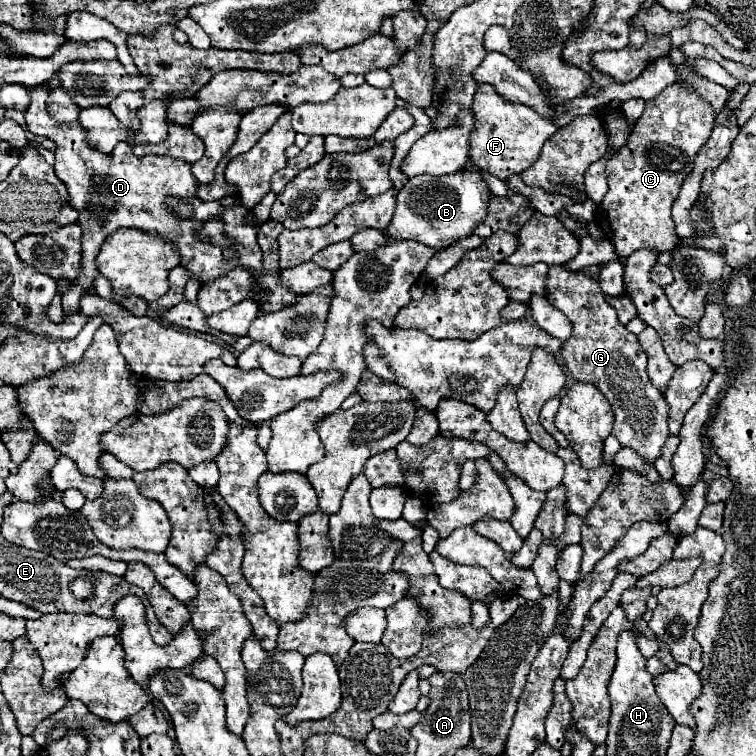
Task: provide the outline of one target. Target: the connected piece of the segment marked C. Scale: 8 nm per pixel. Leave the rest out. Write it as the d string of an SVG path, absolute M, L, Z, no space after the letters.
M687 85L665 87L655 99L645 103L645 111L635 125L629 141L607 161L609 191L599 205L595 221L605 237L615 245L619 257L629 257L643 247L673 251L679 237L671 219L671 205L679 187L693 171L695 155L713 131L717 113L703 97L697 97Z

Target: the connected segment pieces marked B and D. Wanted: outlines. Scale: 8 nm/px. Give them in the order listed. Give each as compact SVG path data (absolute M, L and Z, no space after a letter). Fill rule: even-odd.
M451 173L443 177L421 175L409 179L397 195L397 207L391 223L383 229L387 243L419 241L435 251L449 247L453 241L471 235L473 227L483 221L489 205L489 189L481 173Z
M37 85L29 89L31 105L25 111L27 129L33 135L47 137L55 143L55 175L65 183L69 191L69 205L79 211L77 225L81 225L81 273L73 281L71 289L63 295L63 311L65 315L79 311L79 301L85 293L93 291L93 281L97 277L95 257L99 253L99 245L105 241L107 233L117 231L119 227L137 227L143 231L157 231L159 235L173 241L181 251L181 265L189 271L189 275L197 275L201 283L213 281L219 275L225 275L235 265L243 265L253 275L261 275L263 261L261 261L261 247L257 243L257 229L245 225L247 209L243 205L235 205L233 209L221 209L219 201L203 203L195 197L197 179L189 171L191 165L181 159L161 157L161 155L145 155L135 157L127 143L121 143L113 155L105 155L97 149L91 149L85 139L85 131L77 121L65 125L53 121L45 109L45 99L49 89ZM167 195L191 201L195 207L193 219L179 221L167 207ZM205 217L225 217L225 233L237 241L237 249L241 253L233 253L233 249L221 249L219 245L209 245L209 241L197 241L193 237L193 229L205 221Z

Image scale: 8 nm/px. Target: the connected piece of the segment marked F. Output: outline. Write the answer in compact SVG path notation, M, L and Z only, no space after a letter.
M491 85L477 87L471 113L473 117L477 117L477 121L469 137L469 157L477 167L493 173L499 179L507 179L513 173L529 169L529 165L537 161L547 137L551 137L557 131L557 127L551 121L535 113L531 107L503 101Z

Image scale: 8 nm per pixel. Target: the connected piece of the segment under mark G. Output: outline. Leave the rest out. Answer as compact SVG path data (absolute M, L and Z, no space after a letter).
M553 265L549 267L549 281L545 289L549 303L573 323L573 333L561 349L563 365L577 381L589 381L605 393L615 413L613 435L617 441L653 463L669 437L669 407L663 393L653 387L647 377L647 357L637 341L637 335L629 333L619 323L615 309L607 303L595 279L577 271L567 271L563 265Z

